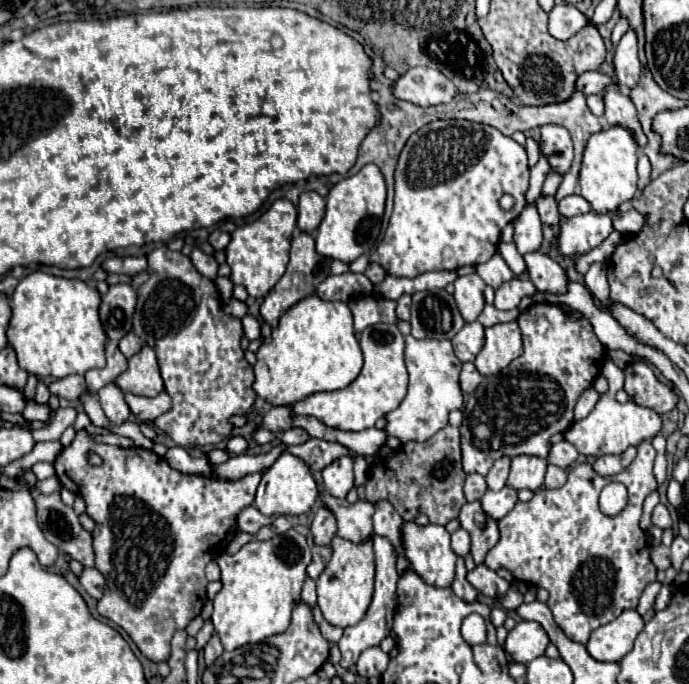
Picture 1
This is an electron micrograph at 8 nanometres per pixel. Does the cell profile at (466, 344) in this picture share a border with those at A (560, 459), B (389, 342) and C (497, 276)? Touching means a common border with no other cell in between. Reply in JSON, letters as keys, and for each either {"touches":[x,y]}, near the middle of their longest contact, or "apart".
{"A":"apart","B":"apart","C":"apart"}

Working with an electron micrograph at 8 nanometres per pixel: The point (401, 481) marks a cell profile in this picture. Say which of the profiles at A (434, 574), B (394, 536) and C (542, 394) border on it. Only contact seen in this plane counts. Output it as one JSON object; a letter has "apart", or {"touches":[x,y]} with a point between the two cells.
{"A":{"touches":[436,524]},"B":{"touches":[392,506]},"C":{"touches":[461,452]}}

